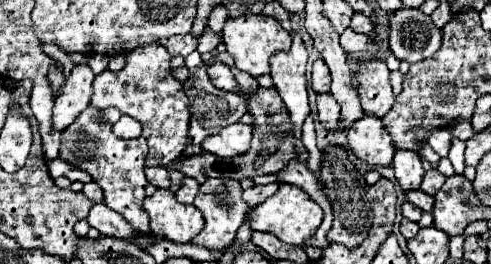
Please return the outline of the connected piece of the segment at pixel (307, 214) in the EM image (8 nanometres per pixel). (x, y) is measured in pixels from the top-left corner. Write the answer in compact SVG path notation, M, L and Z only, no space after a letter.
M283 183L283 187L279 187L279 191L273 197L265 199L263 205L259 203L259 207L255 207L249 213L249 219L251 219L253 231L267 231L267 233L277 235L283 243L303 245L319 229L319 225L323 221L323 211L303 189L299 189L297 185Z

